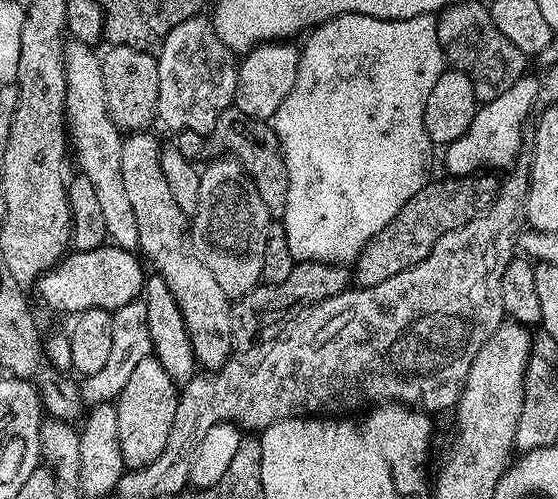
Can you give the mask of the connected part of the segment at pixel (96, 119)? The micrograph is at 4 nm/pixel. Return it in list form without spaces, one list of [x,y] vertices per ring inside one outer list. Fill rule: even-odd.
[[[66,42],[65,45],[65,122],[67,124],[67,139],[71,144],[71,155],[77,158],[80,174],[87,177],[94,186],[96,200],[106,226],[107,239],[114,247],[122,247],[124,251],[138,250],[139,229],[135,222],[135,213],[131,210],[131,200],[123,186],[123,149],[121,148],[122,132],[113,123],[105,104],[103,89],[103,69],[98,52],[85,43]]]

